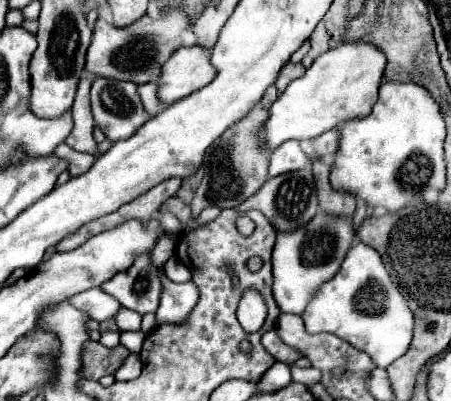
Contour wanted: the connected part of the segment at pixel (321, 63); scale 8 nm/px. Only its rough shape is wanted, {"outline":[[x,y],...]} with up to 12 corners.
{"outline":[[370,41],[314,59],[270,107],[268,149],[372,111],[386,55]]}

